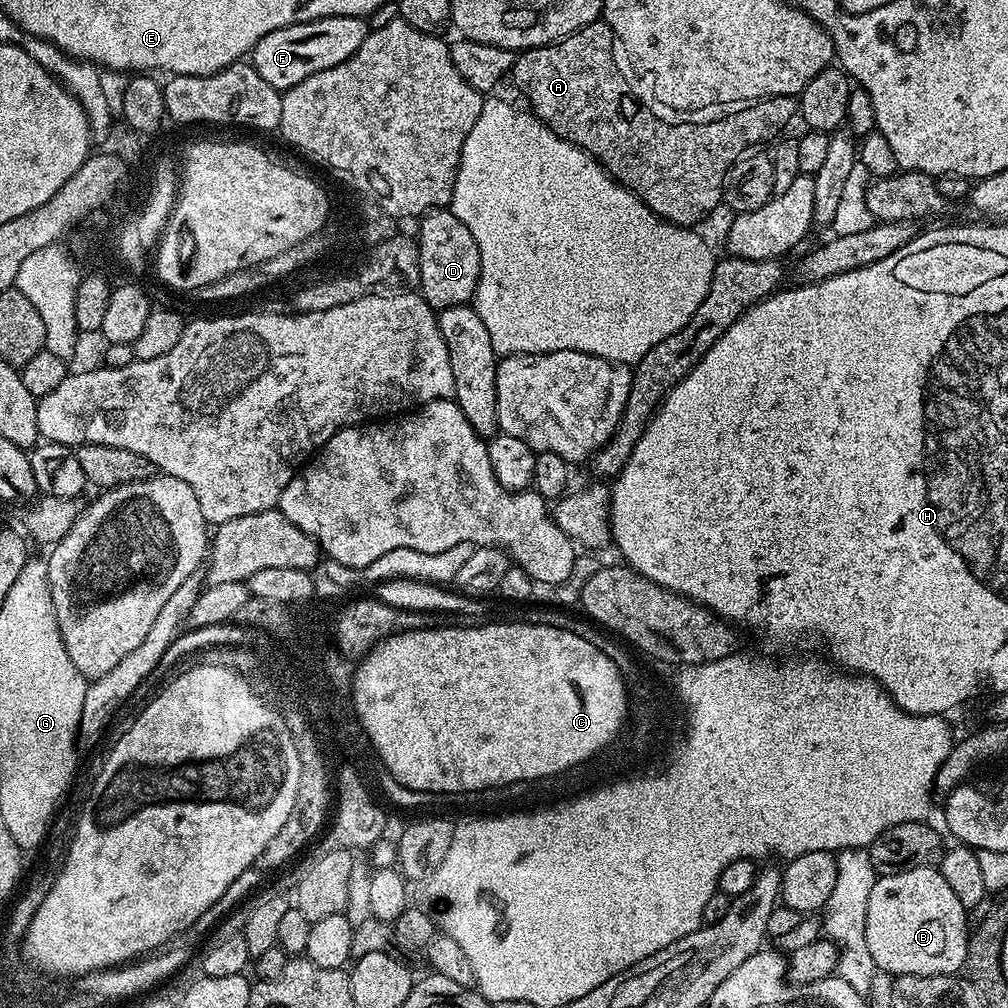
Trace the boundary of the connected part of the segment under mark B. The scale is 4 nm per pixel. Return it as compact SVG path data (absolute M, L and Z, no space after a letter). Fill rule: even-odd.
M939 867L915 868L889 876L877 875L866 904L865 938L870 958L881 973L897 976L951 976L965 967L970 935L969 913L958 902L954 889L942 878Z

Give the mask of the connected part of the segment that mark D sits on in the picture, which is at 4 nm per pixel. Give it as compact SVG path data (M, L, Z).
M438 208L424 213L419 217L420 236L416 240L418 250L418 266L420 267L420 280L418 285L419 295L434 310L468 304L476 295L478 278L480 277L480 255L478 242L474 242L474 234L466 230L466 226L448 208Z

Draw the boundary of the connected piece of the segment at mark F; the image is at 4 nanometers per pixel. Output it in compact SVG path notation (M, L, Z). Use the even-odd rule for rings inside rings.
M331 16L282 26L282 30L266 34L266 38L252 47L250 62L254 70L262 74L262 79L270 82L270 86L287 90L310 78L310 74L318 74L322 70L330 70L330 66L338 66L338 62L346 62L346 58L350 58L350 54L354 54L354 50L358 50L367 38L370 31L368 23L363 16Z

